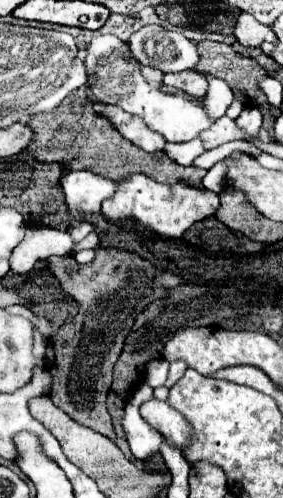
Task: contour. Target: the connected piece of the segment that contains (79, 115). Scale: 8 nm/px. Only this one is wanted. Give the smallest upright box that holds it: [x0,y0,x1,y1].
[28,90,206,184]

